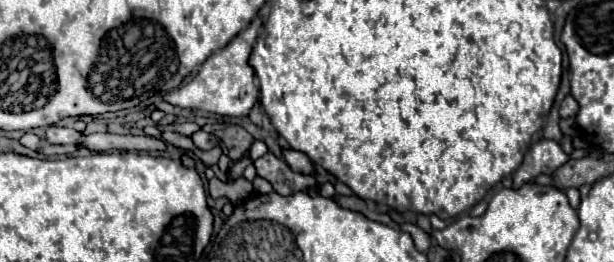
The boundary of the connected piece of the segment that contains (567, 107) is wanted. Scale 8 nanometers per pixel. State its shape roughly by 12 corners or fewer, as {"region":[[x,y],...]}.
{"region":[[565,96],[559,114],[575,116],[577,106],[573,96]]}

